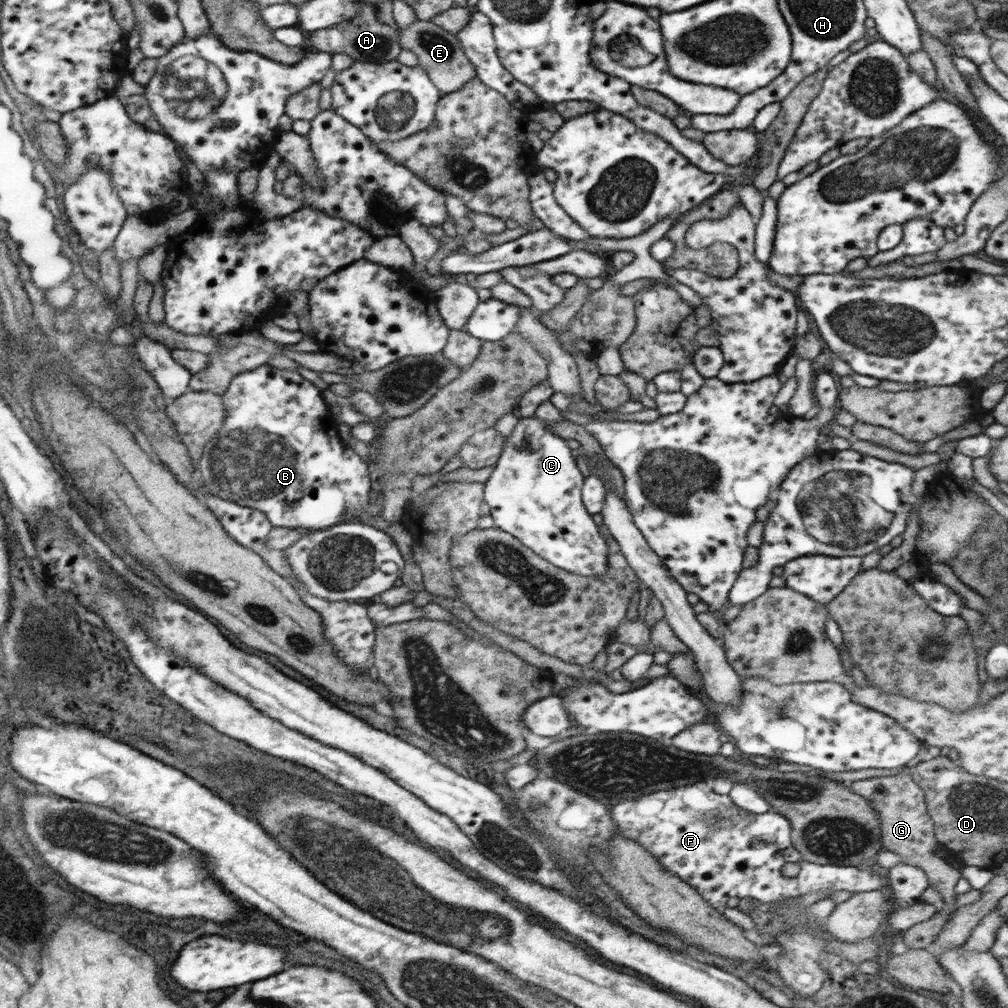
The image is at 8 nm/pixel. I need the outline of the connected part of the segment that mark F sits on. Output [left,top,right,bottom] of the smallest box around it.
[610,782,884,909]

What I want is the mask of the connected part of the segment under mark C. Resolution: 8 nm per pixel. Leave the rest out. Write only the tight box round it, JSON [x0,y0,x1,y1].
[483,417,609,577]

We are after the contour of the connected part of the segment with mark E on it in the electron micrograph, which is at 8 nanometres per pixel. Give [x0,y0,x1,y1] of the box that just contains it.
[398,18,477,94]

